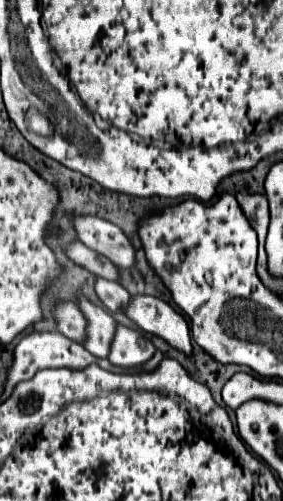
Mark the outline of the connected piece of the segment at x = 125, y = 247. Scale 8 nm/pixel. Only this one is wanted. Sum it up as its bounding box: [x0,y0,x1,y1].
[75,216,135,266]

